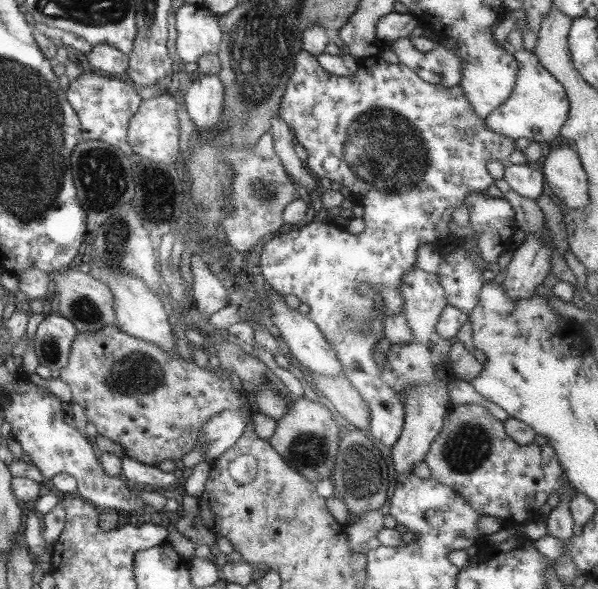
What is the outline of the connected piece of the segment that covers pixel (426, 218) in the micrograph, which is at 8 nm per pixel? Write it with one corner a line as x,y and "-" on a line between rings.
301,49
297,51
294,58
294,73
286,83
284,93
280,98
280,105
278,108
279,114
286,122
287,126
293,132
294,142
302,146
306,150
306,159
303,165
309,168
318,178
327,178
331,182
337,182
341,186
347,186
352,192
355,202
362,206
362,216
360,217
364,222
364,227
361,232
351,234
344,232
341,227
335,224
331,225
329,222
324,222
318,218
312,220
310,223
299,226
297,229
292,229
287,233
277,233
275,238
269,239
261,247
260,251
260,268
263,278
273,289
275,293
280,295
292,294
297,297
299,301
309,307
306,317
313,322
329,347
335,351
335,357
339,361
342,375
351,383
351,386
359,393
361,400
367,405
369,409
369,427
367,434
370,437
376,438
385,446
391,448
392,444
397,440
399,433
402,431
404,422
404,406
401,404
400,398
396,392
383,382
380,367
373,361
373,351
375,345
380,340
383,340
383,319
385,317
395,316
402,314
403,311
403,298
399,292
399,279
405,275
407,271
415,267
417,258
417,249
422,244
434,243
442,240
450,235
447,224
452,220
451,213
460,204
465,203
466,196
472,192
482,192
494,184
494,178
489,176
486,171
486,164
488,160
497,160
506,162
507,157
513,150
516,149
514,140
508,136
497,134
493,132
487,125
484,119
479,118
475,111
470,107
469,101
463,92
463,89
457,84
449,88
442,86
435,86
419,79
417,74
413,74
410,68
404,64
396,63
390,64
378,56
360,58
357,60
357,71
350,76
339,77
325,73
325,70
318,65
316,57
309,54
306,50

